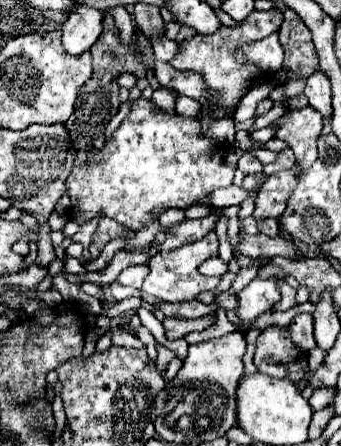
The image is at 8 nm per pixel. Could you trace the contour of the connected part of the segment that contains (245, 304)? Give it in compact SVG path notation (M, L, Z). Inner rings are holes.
M255 277L237 297L239 297L237 315L247 327L257 315L273 309L273 305L279 301L281 293L277 287L277 277L269 277L269 279Z

